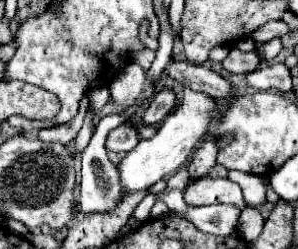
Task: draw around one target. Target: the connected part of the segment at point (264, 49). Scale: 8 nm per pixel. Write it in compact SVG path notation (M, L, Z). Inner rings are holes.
M273 38L273 40L265 42L261 48L257 48L257 52L261 54L263 62L267 62L267 60L275 58L275 56L281 52L281 38Z

